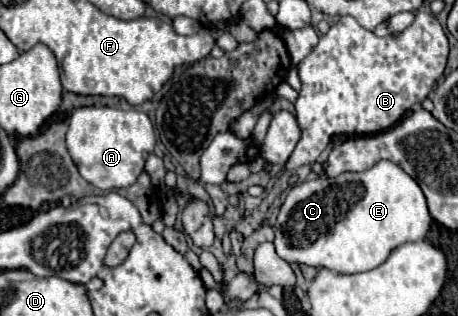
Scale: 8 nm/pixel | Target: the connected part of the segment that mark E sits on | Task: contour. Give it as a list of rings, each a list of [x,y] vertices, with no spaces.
[[[378,161],[374,167],[366,171],[346,171],[342,181],[354,181],[354,185],[362,185],[362,197],[358,197],[358,205],[350,205],[314,245],[306,245],[306,249],[294,249],[294,245],[286,245],[286,237],[278,233],[274,237],[276,253],[296,265],[310,267],[326,267],[336,273],[362,273],[376,269],[386,261],[392,249],[408,241],[422,241],[430,229],[432,217],[426,207],[426,199],[418,183],[406,175],[392,161]]]

